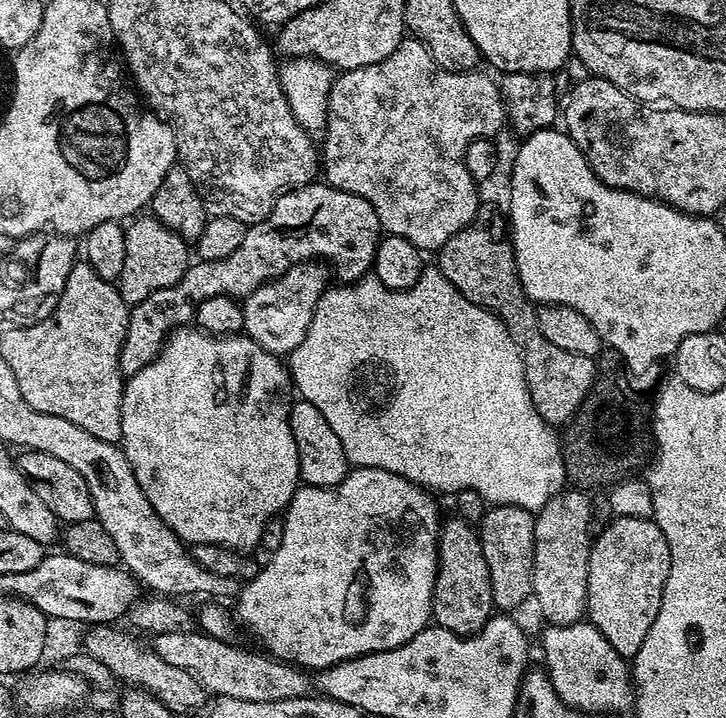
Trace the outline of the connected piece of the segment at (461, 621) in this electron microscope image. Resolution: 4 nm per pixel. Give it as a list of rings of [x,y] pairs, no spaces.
[[[463,518],[455,519],[448,520],[441,526],[440,536],[436,540],[436,581],[432,591],[432,616],[441,628],[472,630],[481,623],[480,612],[488,614],[494,608],[490,570],[486,566],[486,554],[482,554],[477,529]]]

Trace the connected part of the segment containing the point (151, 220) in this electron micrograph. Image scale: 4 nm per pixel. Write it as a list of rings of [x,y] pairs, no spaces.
[[[144,215],[133,219],[127,225],[124,233],[126,262],[122,266],[118,287],[120,296],[129,306],[150,298],[150,294],[154,294],[156,290],[166,290],[170,286],[174,286],[184,277],[185,272],[190,267],[190,259],[188,260],[188,252],[190,256],[189,241],[183,240],[178,234],[171,232],[155,216]]]

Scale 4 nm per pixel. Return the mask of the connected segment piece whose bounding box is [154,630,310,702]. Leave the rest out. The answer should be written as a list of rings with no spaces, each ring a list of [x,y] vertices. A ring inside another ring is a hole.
[[[199,630],[162,632],[155,640],[154,651],[162,662],[178,666],[178,670],[186,670],[213,697],[268,702],[291,700],[309,693],[309,677],[307,680],[307,675],[291,663],[246,652],[242,648],[235,648],[228,640],[215,640],[213,636],[206,636]]]

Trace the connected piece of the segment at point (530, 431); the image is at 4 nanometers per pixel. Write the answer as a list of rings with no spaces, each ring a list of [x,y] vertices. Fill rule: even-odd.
[[[428,266],[418,282],[406,290],[390,290],[382,286],[375,274],[364,276],[361,280],[341,283],[340,288],[329,287],[322,294],[318,306],[314,309],[314,318],[306,330],[306,338],[290,353],[286,367],[290,373],[291,383],[300,391],[299,395],[306,402],[318,408],[322,418],[330,422],[334,434],[338,434],[338,442],[342,442],[342,450],[346,450],[349,465],[358,468],[381,468],[390,470],[399,476],[405,476],[420,487],[440,492],[456,492],[459,488],[469,488],[481,501],[489,500],[489,505],[513,504],[535,513],[543,508],[545,502],[554,494],[552,488],[552,432],[553,429],[541,418],[534,402],[530,398],[530,390],[526,386],[524,367],[520,361],[518,346],[510,338],[504,323],[490,310],[470,302],[456,289],[454,282],[446,278],[439,267]]]

